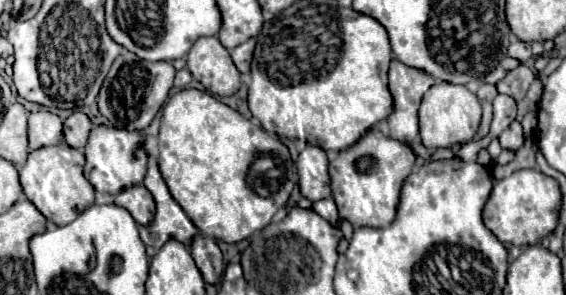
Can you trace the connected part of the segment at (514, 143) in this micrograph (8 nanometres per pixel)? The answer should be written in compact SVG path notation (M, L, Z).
M514 120L500 136L500 144L502 148L508 148L508 150L518 150L522 144L524 144L524 132L522 132L522 124L518 120Z

